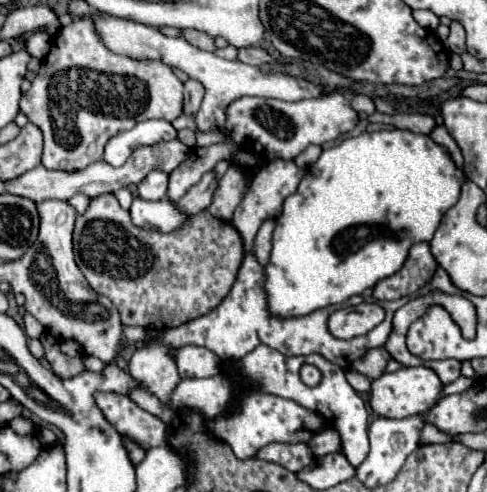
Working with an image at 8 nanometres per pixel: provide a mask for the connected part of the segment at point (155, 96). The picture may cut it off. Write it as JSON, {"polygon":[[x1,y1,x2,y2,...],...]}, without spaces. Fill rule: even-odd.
{"polygon":[[84,16,62,28,62,32,52,40,50,54,42,60,42,68,32,80,30,90,20,98,20,112,24,112,44,134,42,164,46,168,80,170,96,160,94,146,106,146,106,142,120,130,130,130,148,118,164,118,172,122,182,116,182,82,176,78,172,68,162,62,136,62,128,56,112,54,100,44,92,20]]}

